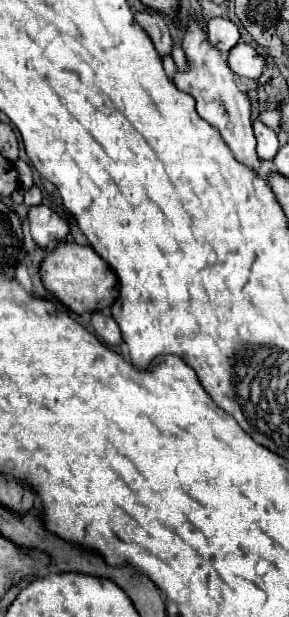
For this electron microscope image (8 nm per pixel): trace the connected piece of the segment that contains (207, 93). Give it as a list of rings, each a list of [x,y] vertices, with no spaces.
[[[190,23],[190,29],[184,35],[182,41],[188,67],[190,71],[186,73],[176,73],[174,85],[186,93],[190,93],[196,99],[196,111],[202,119],[206,119],[212,127],[216,127],[234,153],[236,161],[246,165],[248,169],[258,171],[260,169],[260,159],[256,155],[256,139],[252,133],[252,121],[250,121],[250,101],[244,91],[240,91],[234,83],[234,73],[228,69],[228,63],[222,59],[220,51],[214,49],[206,41],[206,33],[198,23]]]

